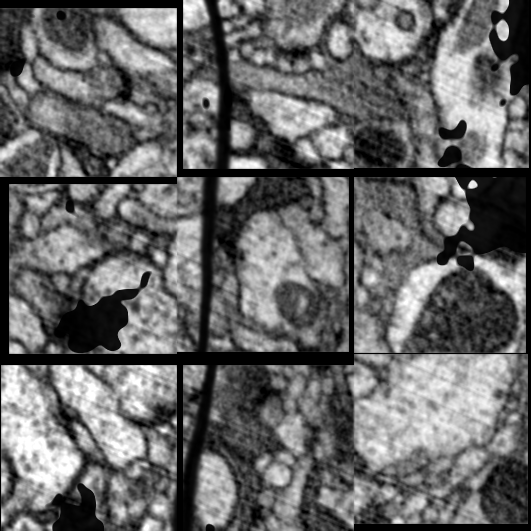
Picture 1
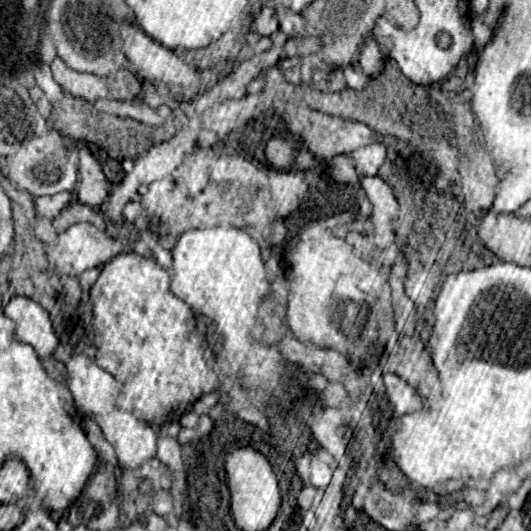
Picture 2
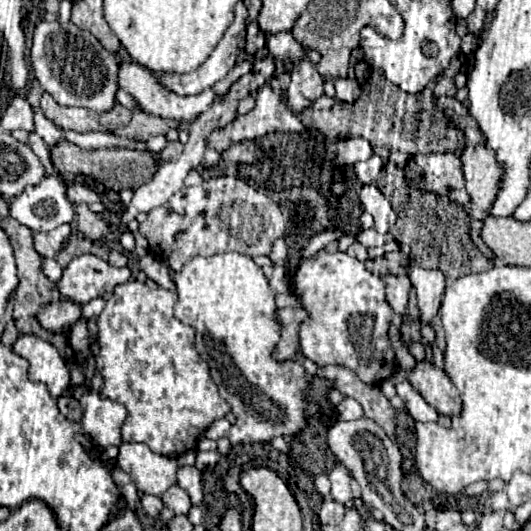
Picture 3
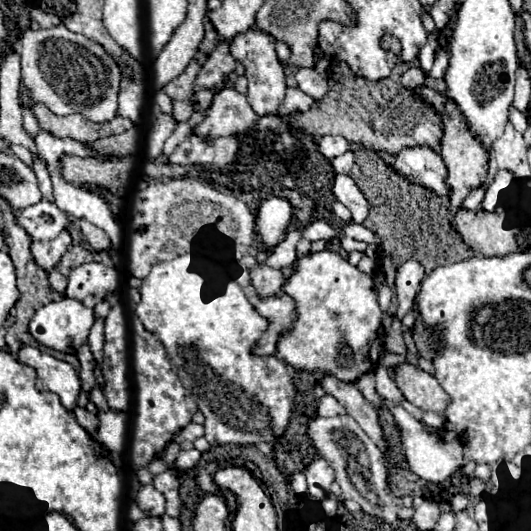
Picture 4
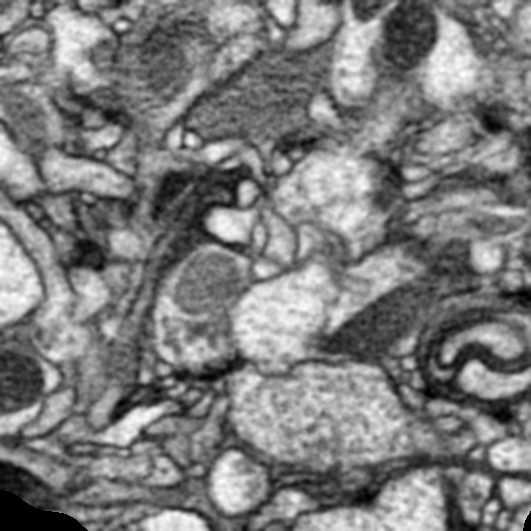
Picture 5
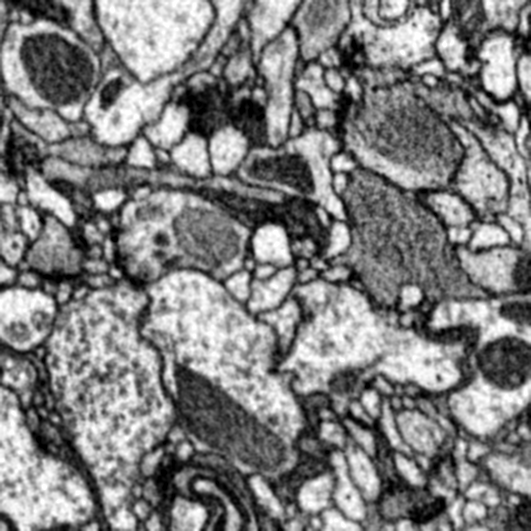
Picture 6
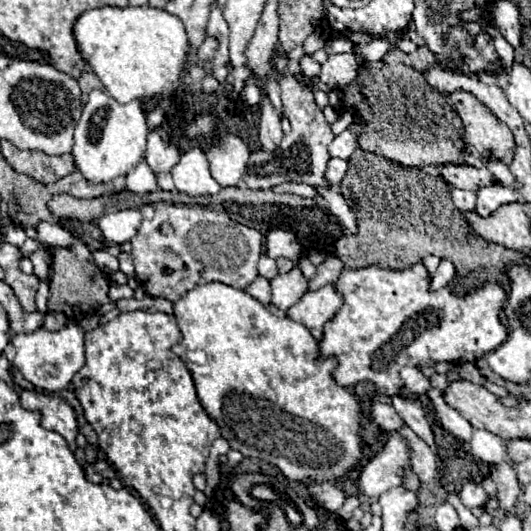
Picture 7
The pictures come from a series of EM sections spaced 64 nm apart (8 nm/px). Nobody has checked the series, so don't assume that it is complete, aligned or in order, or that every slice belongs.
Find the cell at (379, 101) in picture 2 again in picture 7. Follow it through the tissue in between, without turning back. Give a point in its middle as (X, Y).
(408, 122)

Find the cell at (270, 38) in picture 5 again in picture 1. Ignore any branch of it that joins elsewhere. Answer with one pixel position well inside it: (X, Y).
(473, 79)

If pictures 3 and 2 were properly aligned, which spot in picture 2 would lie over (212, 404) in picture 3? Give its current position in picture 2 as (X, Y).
(199, 381)

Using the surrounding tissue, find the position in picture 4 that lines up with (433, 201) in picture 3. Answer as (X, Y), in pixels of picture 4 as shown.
(406, 192)

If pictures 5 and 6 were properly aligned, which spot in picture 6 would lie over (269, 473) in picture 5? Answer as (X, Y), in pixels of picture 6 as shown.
(41, 344)

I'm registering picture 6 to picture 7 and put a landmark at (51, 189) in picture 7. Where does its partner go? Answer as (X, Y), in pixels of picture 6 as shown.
(52, 153)

